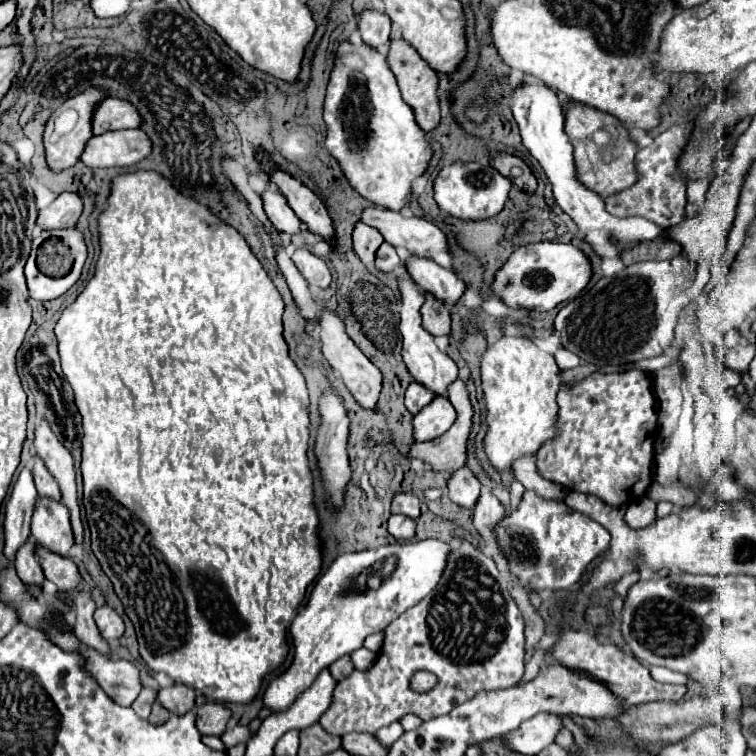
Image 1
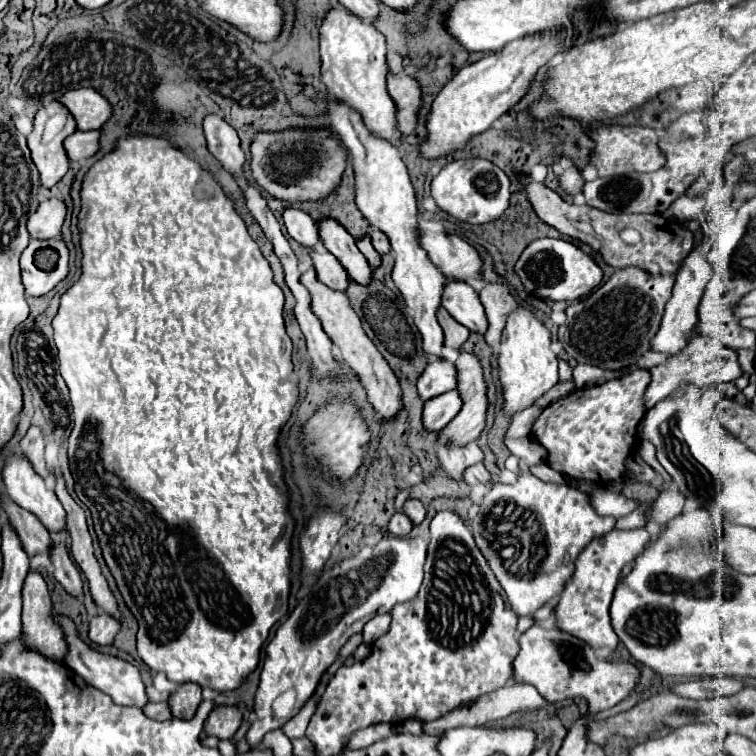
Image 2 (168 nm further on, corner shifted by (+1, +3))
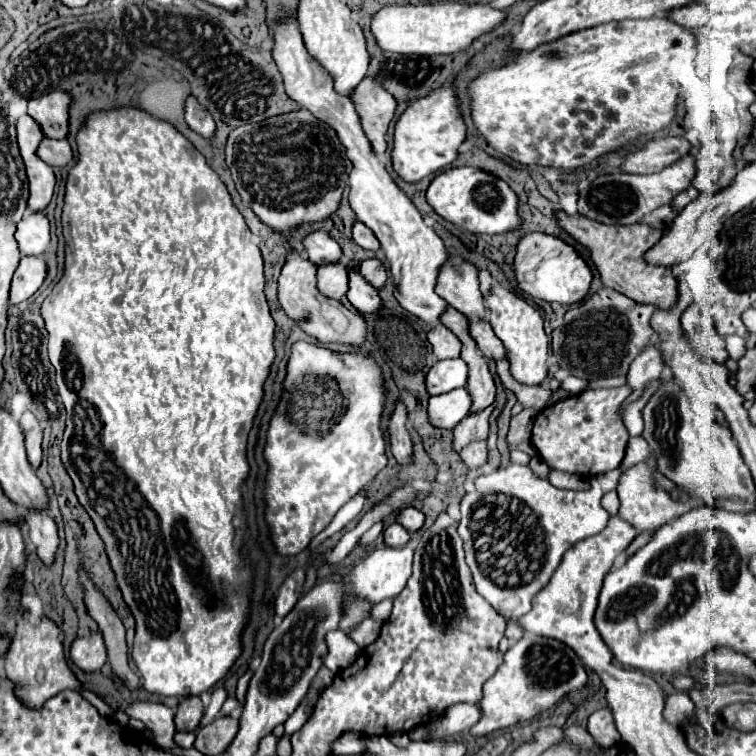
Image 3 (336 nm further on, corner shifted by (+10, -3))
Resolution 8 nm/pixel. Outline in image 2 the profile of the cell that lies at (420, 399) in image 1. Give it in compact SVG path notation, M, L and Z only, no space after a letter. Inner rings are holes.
M446 358L430 362L422 376L418 378L418 394L422 396L422 400L430 400L438 394L454 390L456 386L458 386L456 366Z

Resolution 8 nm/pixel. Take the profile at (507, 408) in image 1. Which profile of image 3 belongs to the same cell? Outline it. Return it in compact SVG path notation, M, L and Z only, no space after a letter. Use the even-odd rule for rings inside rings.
M501 284L493 286L489 298L485 298L489 312L489 322L493 332L503 342L509 360L511 376L523 386L541 386L547 378L547 354L549 354L549 338L543 330L543 318L534 306L515 292L505 290Z

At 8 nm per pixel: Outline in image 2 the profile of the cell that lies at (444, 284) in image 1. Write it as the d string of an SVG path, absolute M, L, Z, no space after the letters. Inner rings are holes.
M448 282L446 296L442 298L442 306L468 330L486 334L488 318L484 306L478 298L478 292L466 282Z

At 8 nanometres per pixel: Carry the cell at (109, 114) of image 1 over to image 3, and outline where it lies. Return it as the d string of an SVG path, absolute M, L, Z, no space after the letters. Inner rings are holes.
M51 92L29 100L27 114L41 124L45 138L67 138L69 134L69 102L71 94Z

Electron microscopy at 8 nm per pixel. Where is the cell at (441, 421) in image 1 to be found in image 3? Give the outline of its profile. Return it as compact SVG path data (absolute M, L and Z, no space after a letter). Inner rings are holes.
M457 388L441 396L431 396L427 408L429 422L433 422L433 426L437 428L451 430L457 426L457 422L461 422L461 418L465 418L469 408L471 400L465 388Z

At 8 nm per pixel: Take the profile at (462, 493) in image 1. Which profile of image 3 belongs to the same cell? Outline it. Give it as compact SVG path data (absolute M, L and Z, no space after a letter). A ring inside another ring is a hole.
M493 406L477 412L477 414L465 416L465 418L453 428L451 446L453 446L453 450L455 450L457 454L459 454L465 446L469 446L469 442L481 442L481 438L487 438L487 430L489 430L487 418L489 418L491 410L493 410Z

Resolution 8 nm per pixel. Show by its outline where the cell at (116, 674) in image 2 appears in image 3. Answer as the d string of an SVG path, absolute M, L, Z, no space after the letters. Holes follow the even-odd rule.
M135 700L123 708L123 712L129 718L137 718L145 722L145 726L153 732L153 740L159 748L179 748L173 740L175 734L175 724L173 724L173 708L157 702L143 702Z

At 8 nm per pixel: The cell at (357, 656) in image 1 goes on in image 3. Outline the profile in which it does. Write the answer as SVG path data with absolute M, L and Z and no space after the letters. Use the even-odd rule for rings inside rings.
M333 630L327 634L327 646L329 654L325 656L325 666L331 672L339 672L345 666L349 666L361 652L361 648L341 630Z

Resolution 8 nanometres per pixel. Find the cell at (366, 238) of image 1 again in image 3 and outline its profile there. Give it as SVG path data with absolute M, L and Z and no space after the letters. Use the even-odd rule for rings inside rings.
M375 258L363 260L361 266L359 266L359 272L361 272L363 278L365 278L371 286L375 286L377 290L385 284L385 278L387 278L385 268L383 268L383 264L381 264L379 260L375 260Z

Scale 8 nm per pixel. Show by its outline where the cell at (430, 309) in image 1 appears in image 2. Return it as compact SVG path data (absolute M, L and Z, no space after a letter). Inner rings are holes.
M444 308L438 310L438 322L442 324L442 330L444 330L444 346L446 348L458 350L468 340L470 330L466 326L462 326L460 322L456 322Z

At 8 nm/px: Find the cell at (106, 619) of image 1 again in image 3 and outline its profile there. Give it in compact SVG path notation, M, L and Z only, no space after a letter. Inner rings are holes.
M97 630L89 632L89 636L77 636L71 646L71 658L85 672L101 670L101 666L107 662L107 650L101 632Z

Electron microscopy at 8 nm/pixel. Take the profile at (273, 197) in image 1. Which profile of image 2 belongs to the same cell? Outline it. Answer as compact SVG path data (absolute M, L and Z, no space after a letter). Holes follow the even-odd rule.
M288 208L284 212L284 224L288 228L288 234L302 246L314 248L314 246L322 244L320 232L318 232L318 222L310 214L296 210L296 208Z

